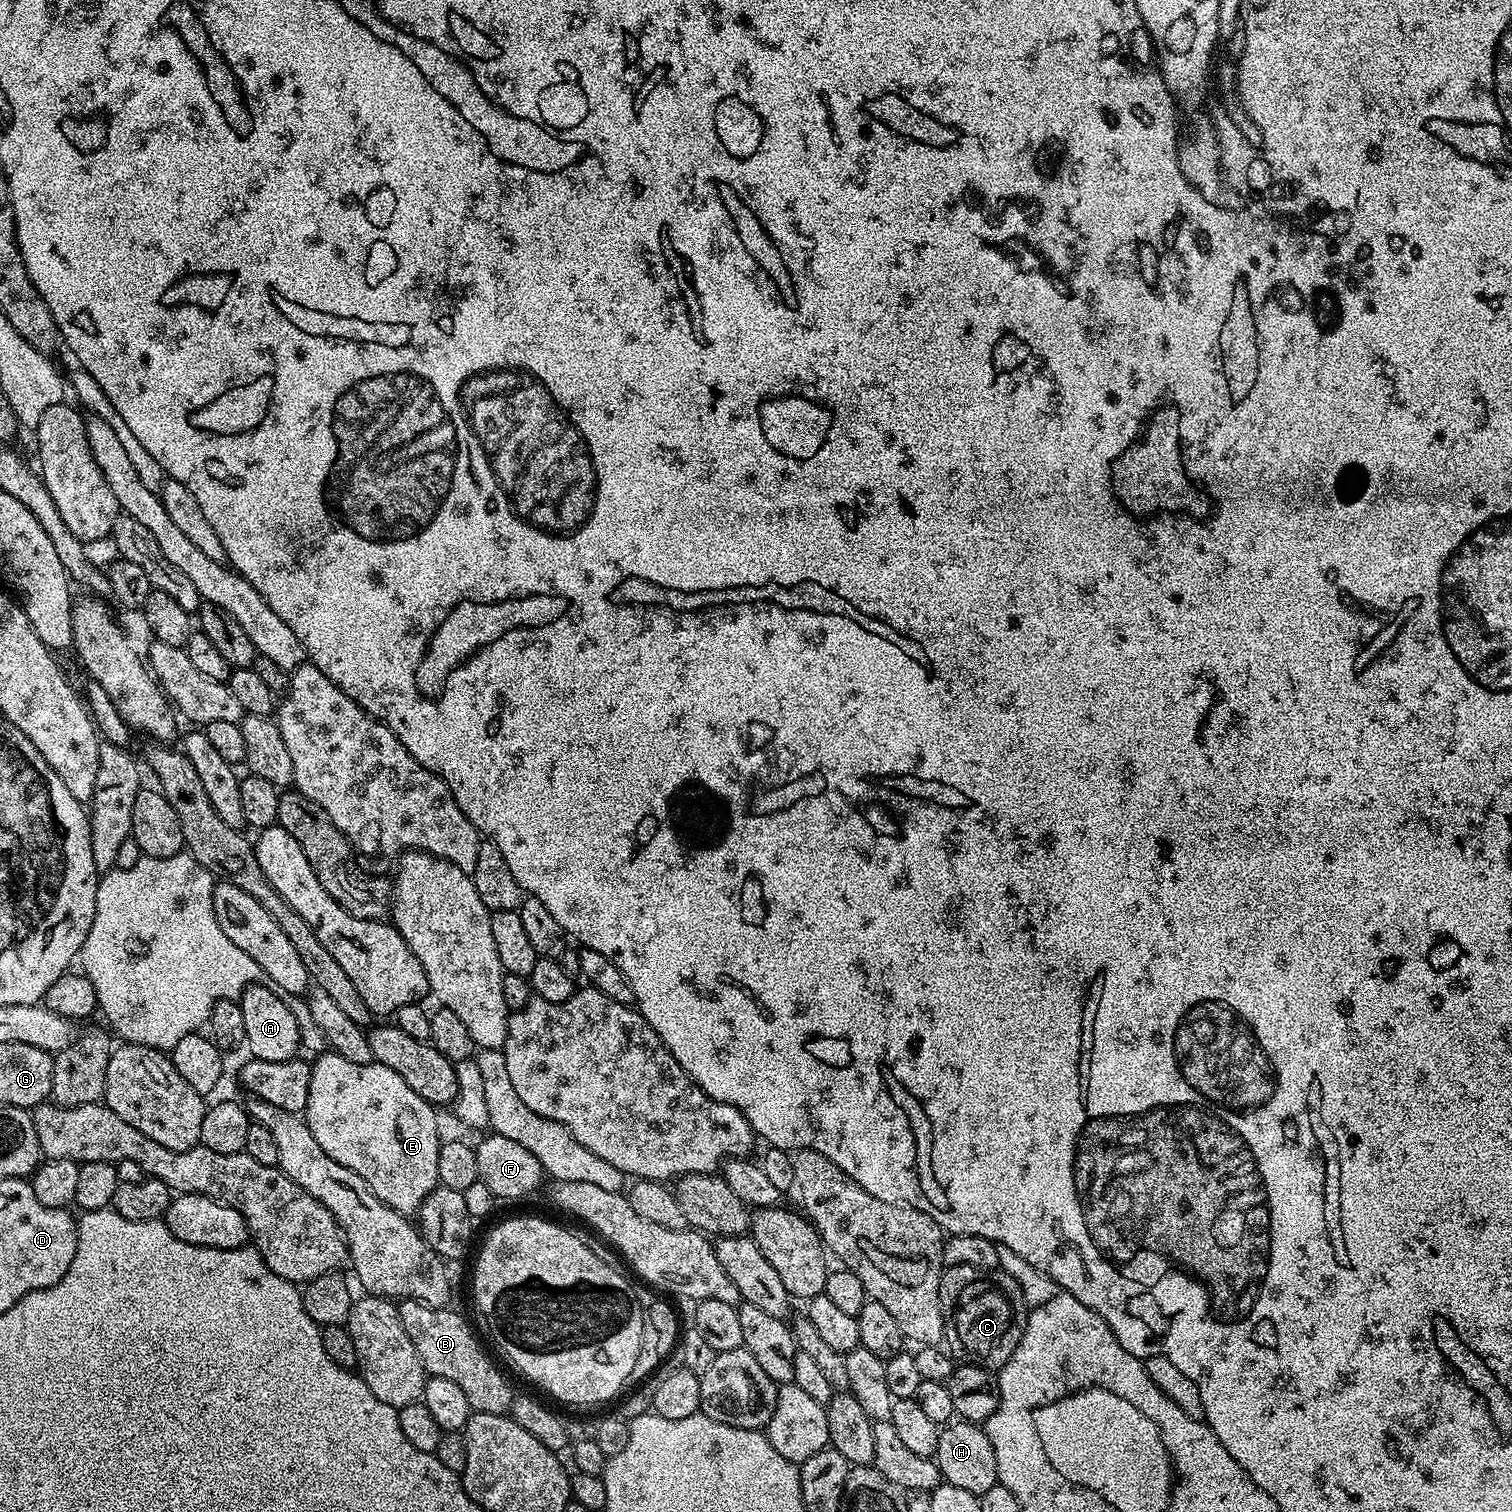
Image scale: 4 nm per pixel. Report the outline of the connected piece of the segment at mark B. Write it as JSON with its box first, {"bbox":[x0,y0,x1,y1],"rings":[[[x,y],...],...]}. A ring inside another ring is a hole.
{"bbox":[398,1300,514,1416],"rings":[[[417,1300],[399,1301],[398,1307],[402,1326],[410,1342],[414,1342],[414,1350],[418,1350],[418,1358],[428,1376],[456,1383],[465,1392],[466,1402],[470,1402],[473,1412],[502,1416],[511,1409],[514,1391],[507,1378],[496,1369],[495,1362],[484,1353],[475,1330],[462,1313],[451,1312],[448,1306],[431,1308]]]}

